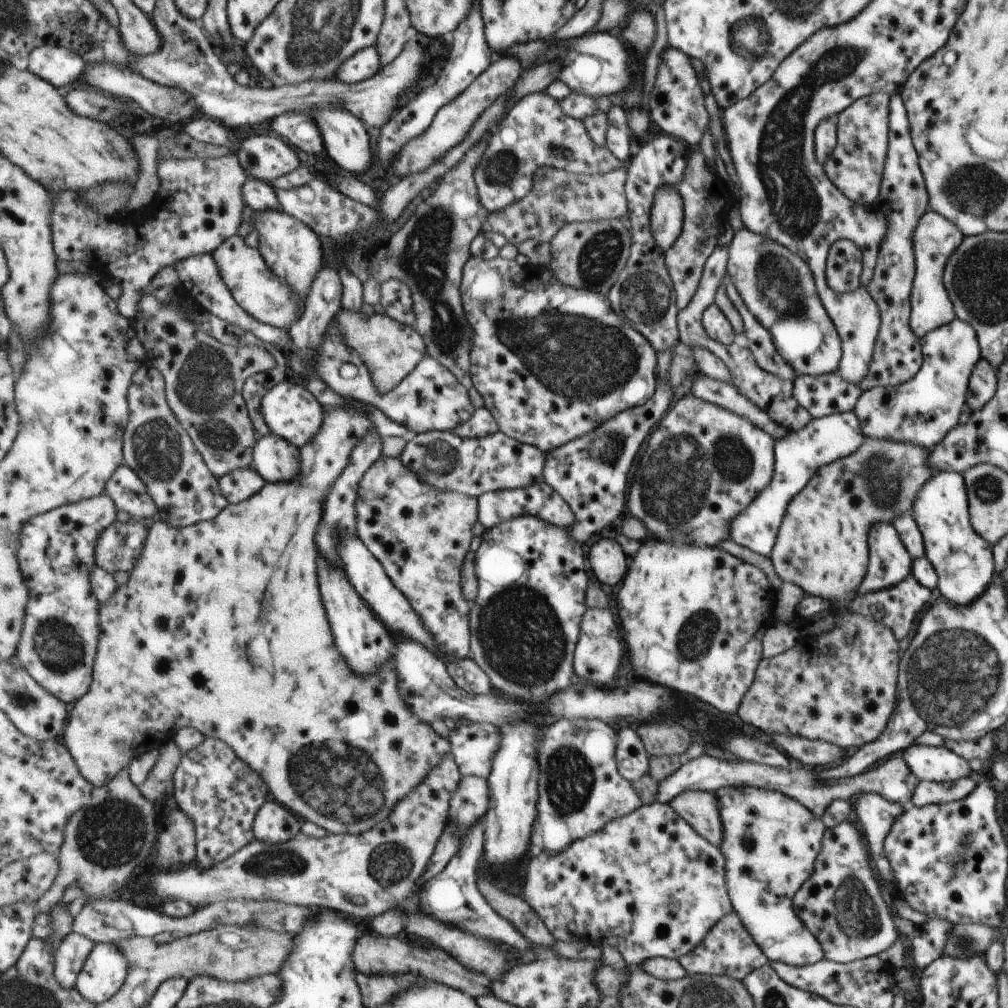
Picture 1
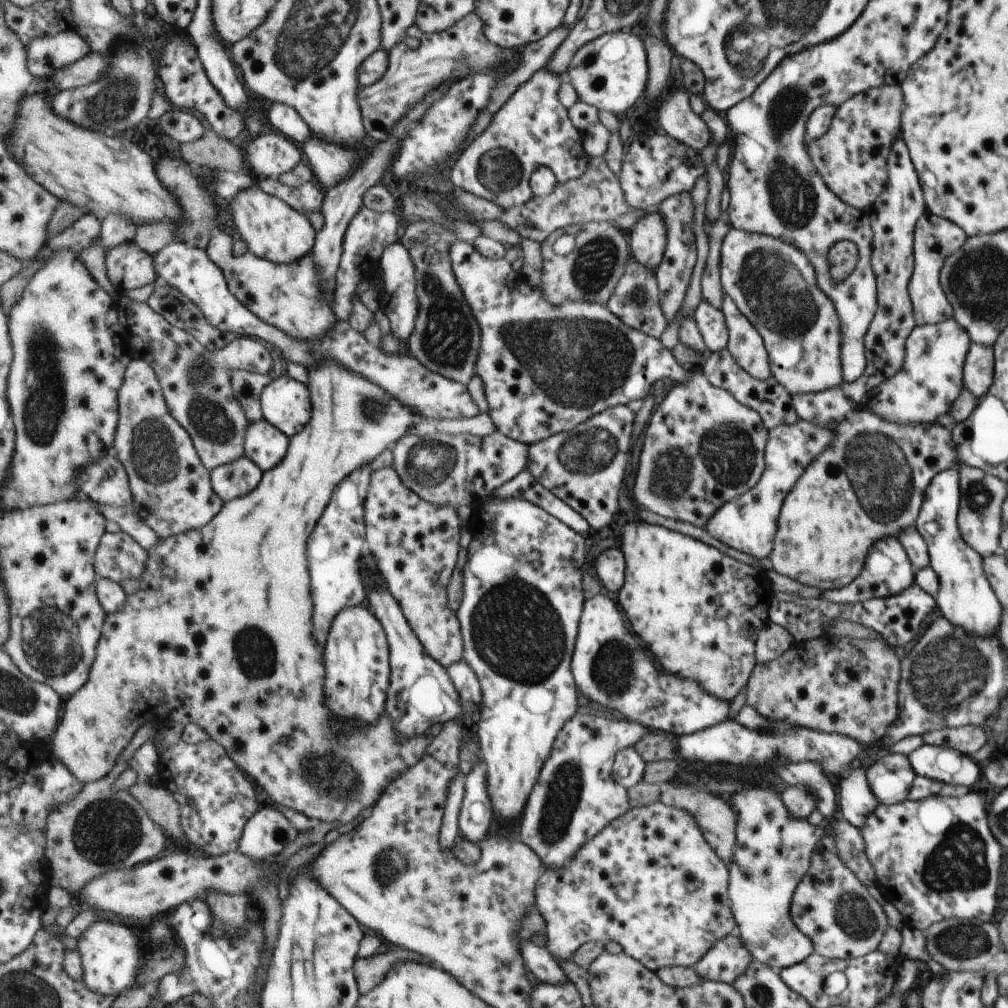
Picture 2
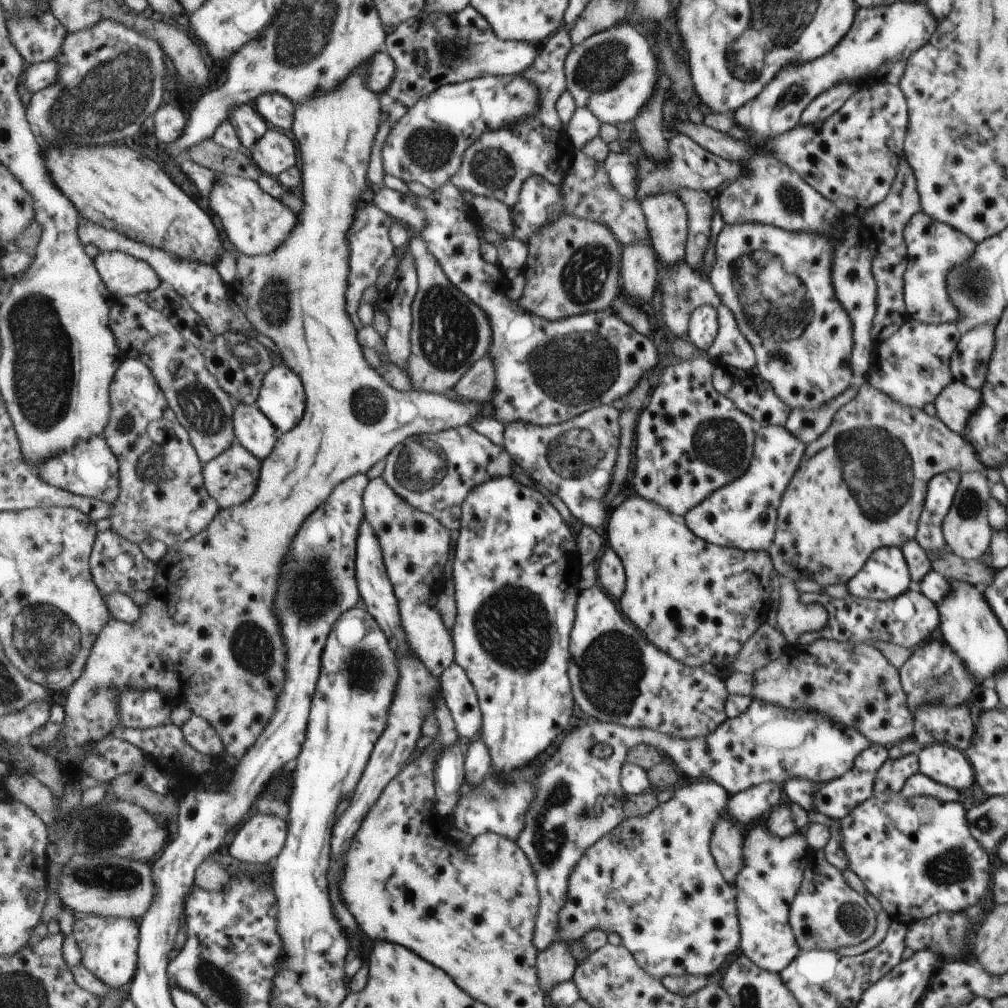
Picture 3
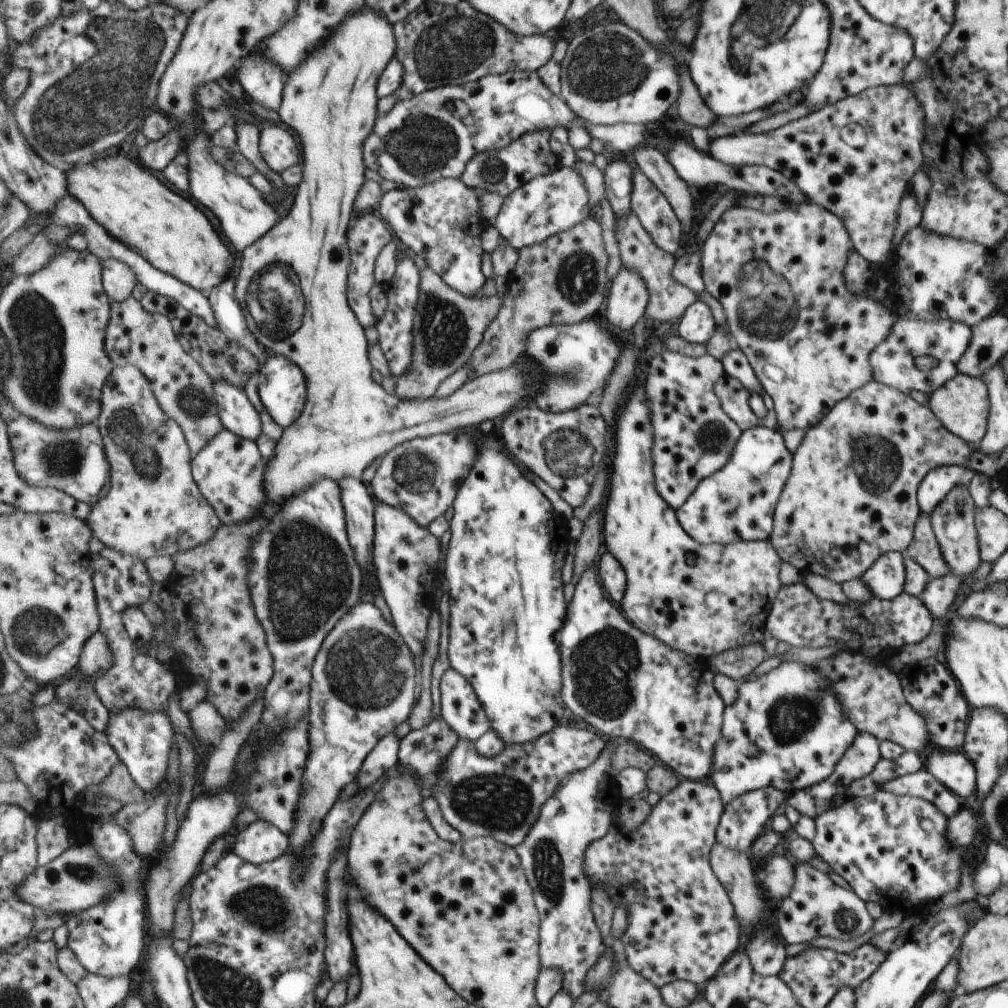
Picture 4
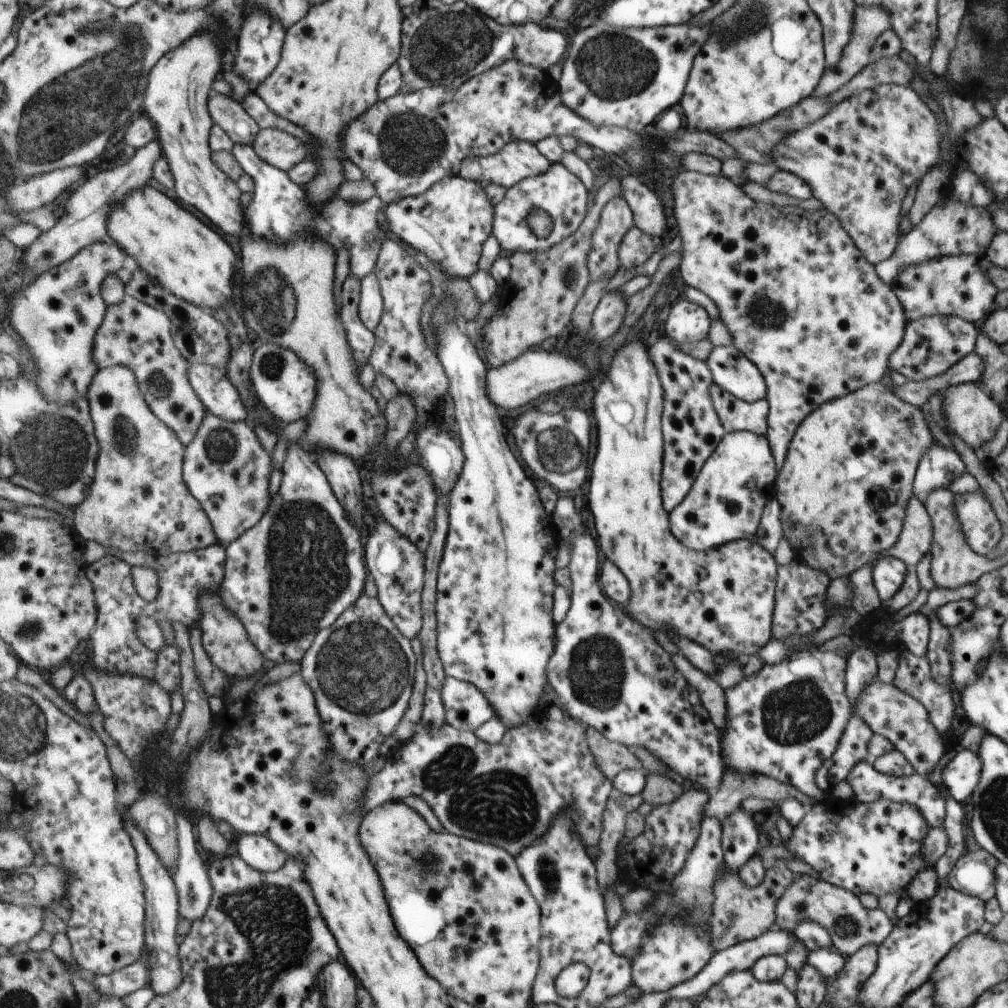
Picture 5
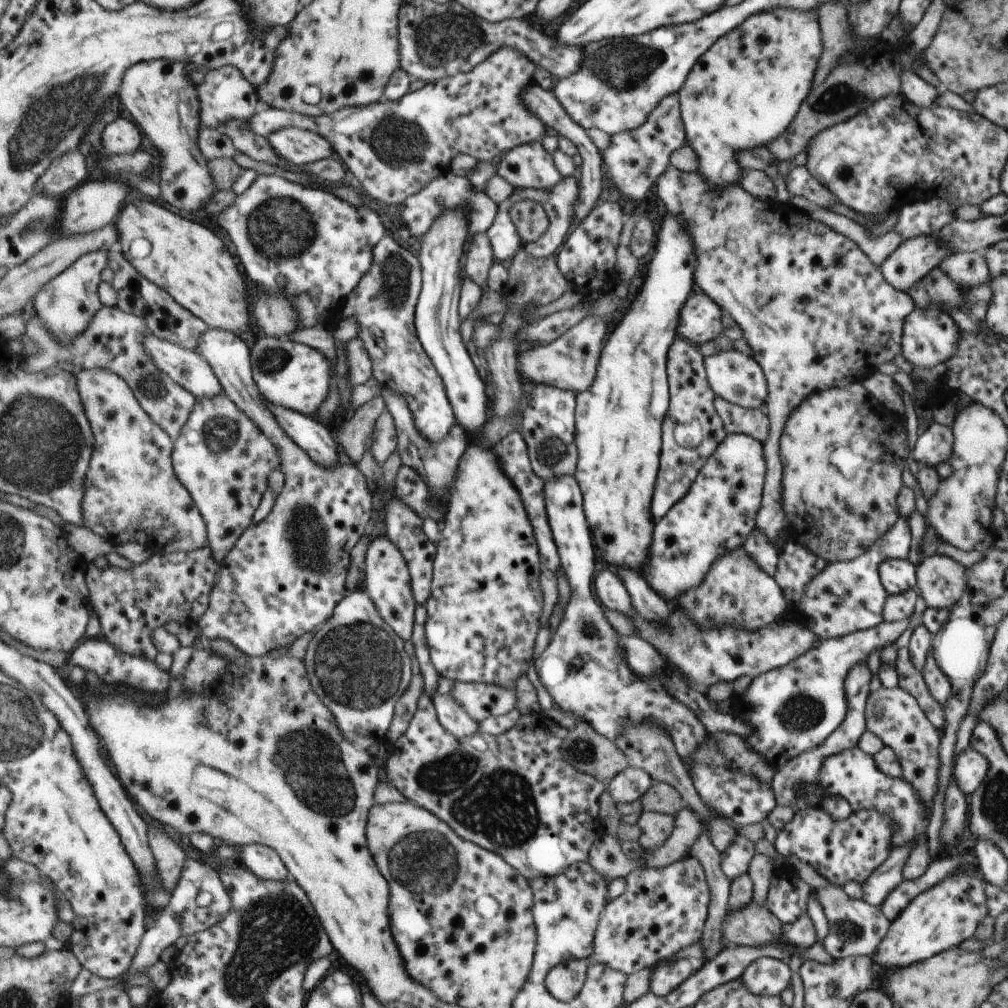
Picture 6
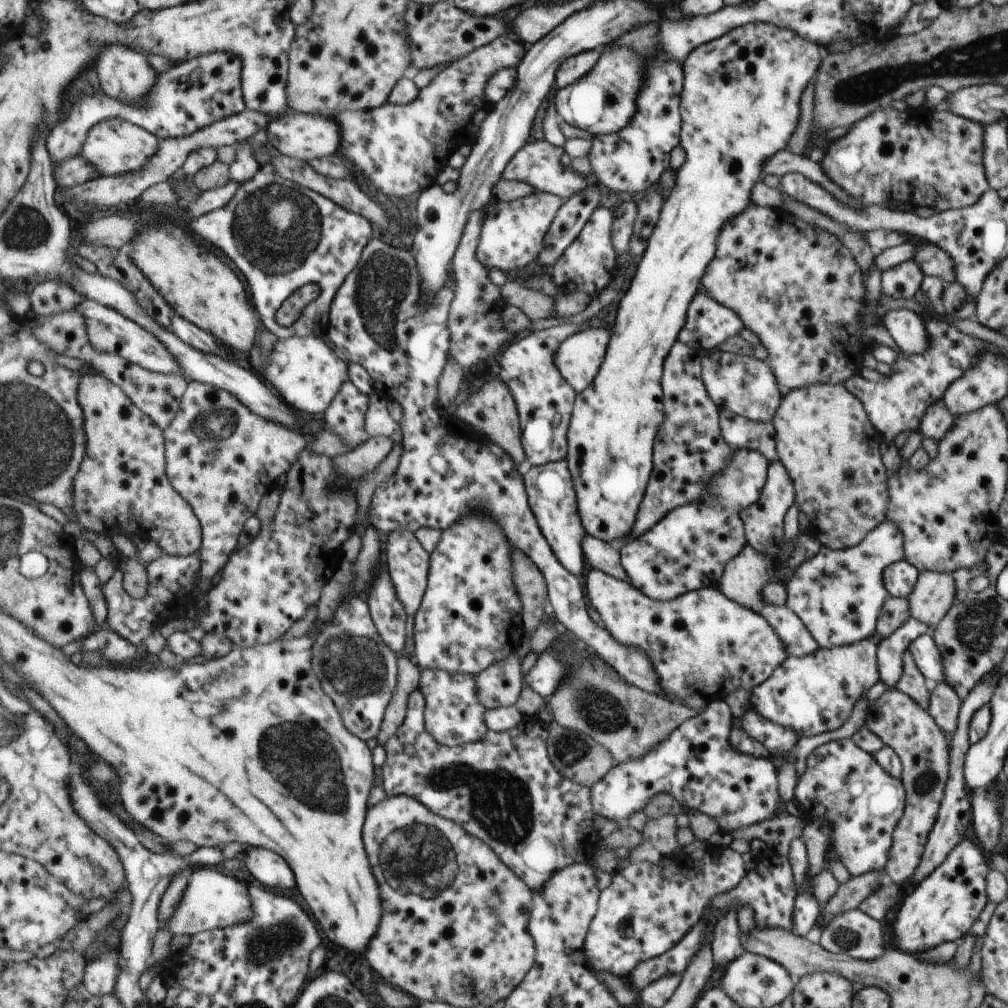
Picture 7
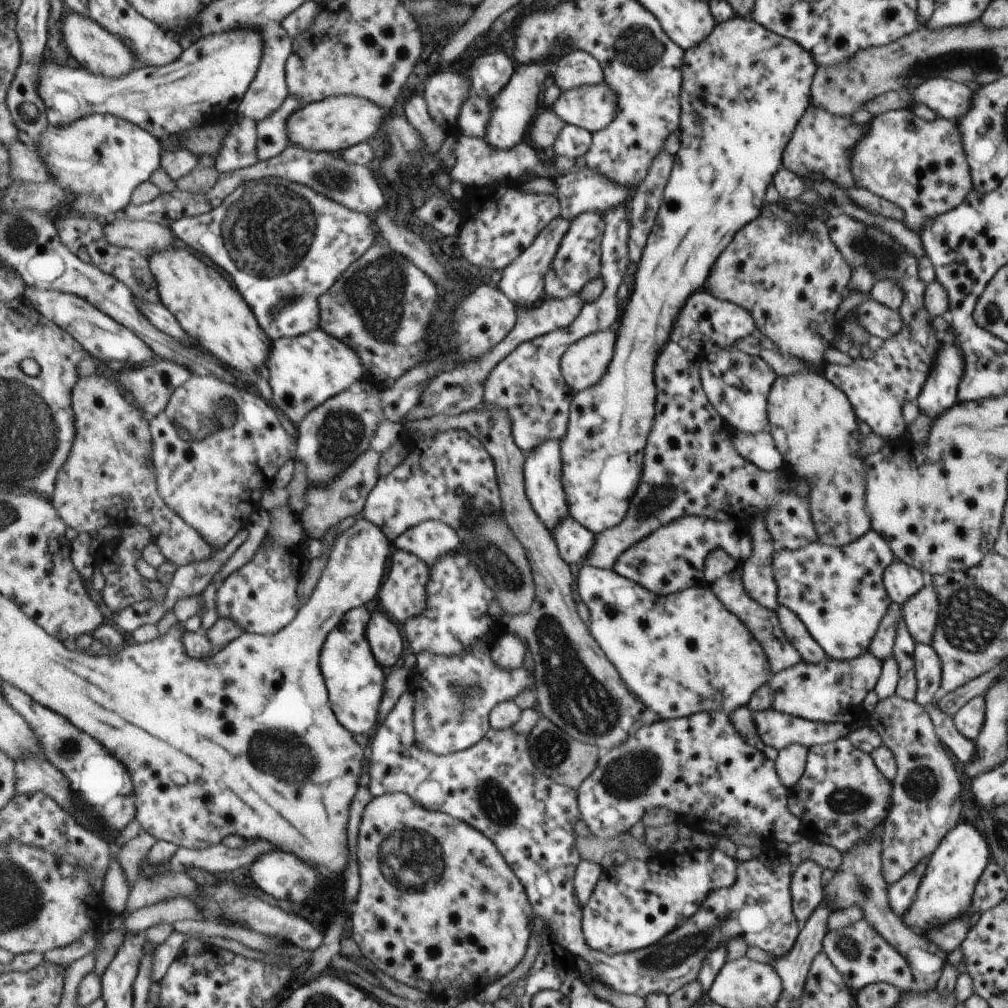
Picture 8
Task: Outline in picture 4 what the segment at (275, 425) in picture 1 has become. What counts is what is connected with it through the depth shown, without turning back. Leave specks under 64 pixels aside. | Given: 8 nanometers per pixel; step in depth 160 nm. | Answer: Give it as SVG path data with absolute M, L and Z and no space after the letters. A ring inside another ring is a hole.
M283 355L267 358L259 372L259 394L269 414L284 429L289 428L302 417L308 399L308 382L306 374L292 360Z

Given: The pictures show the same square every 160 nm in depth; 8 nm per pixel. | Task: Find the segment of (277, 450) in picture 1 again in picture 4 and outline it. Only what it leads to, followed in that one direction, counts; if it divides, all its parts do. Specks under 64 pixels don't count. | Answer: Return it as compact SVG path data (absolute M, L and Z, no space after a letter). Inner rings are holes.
M214 381L214 391L224 428L256 441L263 434L262 414L246 391L228 381Z

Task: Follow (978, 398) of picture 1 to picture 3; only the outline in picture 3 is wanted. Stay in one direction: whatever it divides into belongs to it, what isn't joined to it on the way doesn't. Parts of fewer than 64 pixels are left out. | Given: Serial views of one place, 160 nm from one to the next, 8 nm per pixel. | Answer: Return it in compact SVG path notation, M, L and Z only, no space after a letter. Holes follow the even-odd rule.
M979 325L961 332L963 342L959 342L959 354L951 358L950 367L955 370L955 381L980 391L995 350L995 325Z

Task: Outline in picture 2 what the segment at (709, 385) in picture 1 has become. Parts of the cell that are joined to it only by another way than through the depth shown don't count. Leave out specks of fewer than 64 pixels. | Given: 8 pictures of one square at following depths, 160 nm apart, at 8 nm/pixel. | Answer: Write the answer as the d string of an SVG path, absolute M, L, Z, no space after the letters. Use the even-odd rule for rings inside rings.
M459 239L453 246L450 252L452 256L452 265L463 289L465 298L478 320L479 326L482 330L482 341L480 353L476 364L476 374L479 375L486 384L486 395L490 406L489 414L496 424L497 430L512 439L526 443L527 445L534 445L539 441L544 441L549 437L558 435L559 433L571 432L576 426L585 422L588 418L595 416L597 413L602 413L604 410L610 409L617 405L625 405L627 402L633 400L641 400L645 398L645 394L649 392L651 384L659 378L670 378L677 383L683 383L690 374L690 369L683 368L678 362L673 360L667 350L663 350L663 345L660 340L650 335L643 334L642 331L628 327L616 316L613 316L605 304L581 304L579 301L567 301L562 305L556 305L547 300L545 293L541 287L535 288L529 285L527 280L523 279L521 272L515 271L515 268L510 265L505 258L499 260L491 260L484 257L475 247L473 243Z

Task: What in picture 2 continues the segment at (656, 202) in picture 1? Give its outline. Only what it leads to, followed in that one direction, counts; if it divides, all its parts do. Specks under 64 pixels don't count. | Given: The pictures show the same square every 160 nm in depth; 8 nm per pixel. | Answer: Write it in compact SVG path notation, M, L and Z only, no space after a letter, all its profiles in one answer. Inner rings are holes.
M656 210L645 213L631 233L631 256L642 265L655 270L665 255L666 223Z

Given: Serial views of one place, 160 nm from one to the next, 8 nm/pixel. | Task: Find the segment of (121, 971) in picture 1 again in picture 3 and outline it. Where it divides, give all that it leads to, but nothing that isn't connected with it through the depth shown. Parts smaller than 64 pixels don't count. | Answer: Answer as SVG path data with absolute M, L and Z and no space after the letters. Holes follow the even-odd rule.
M87 916L77 920L73 933L82 950L82 963L112 989L131 984L138 972L140 926L123 917Z

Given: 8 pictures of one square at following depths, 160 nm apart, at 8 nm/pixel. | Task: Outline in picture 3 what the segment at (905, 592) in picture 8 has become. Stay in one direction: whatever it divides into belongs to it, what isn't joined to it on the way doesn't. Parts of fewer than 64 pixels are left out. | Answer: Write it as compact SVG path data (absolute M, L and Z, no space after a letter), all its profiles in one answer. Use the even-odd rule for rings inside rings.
M895 546L875 549L844 585L855 598L884 601L905 593L909 581L905 559Z

